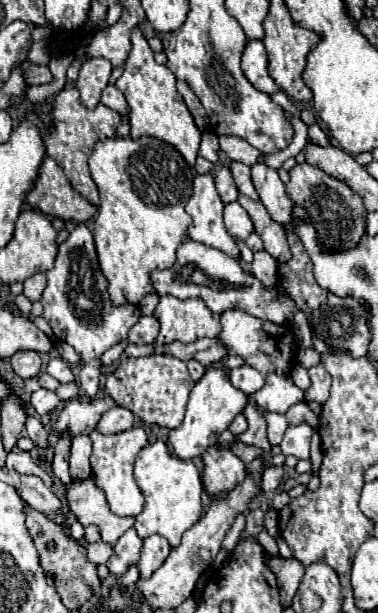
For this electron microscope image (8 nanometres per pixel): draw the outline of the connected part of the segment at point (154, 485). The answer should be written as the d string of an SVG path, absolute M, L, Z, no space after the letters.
M158 440L140 450L134 464L134 480L146 498L144 510L136 516L136 532L140 538L160 534L174 548L180 544L182 534L192 528L202 516L202 480L192 460L172 456L168 446Z

